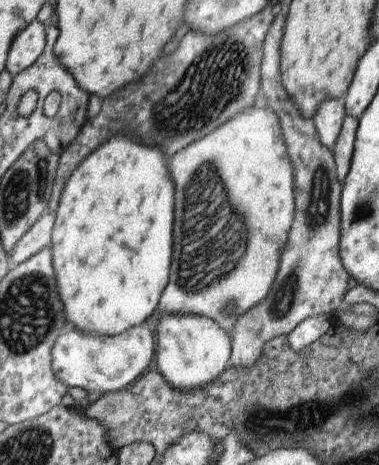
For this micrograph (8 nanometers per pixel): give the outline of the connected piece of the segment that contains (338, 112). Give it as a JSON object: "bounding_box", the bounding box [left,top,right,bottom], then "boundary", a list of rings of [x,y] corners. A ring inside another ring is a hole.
{"bounding_box":[314,98,345,152],"boundary":[[[343,98],[340,99],[328,99],[328,101],[322,101],[316,109],[316,115],[314,119],[314,125],[318,131],[318,137],[320,141],[331,152],[336,147],[336,142],[340,131],[342,129],[342,123],[344,123],[345,117],[345,103]]]}

